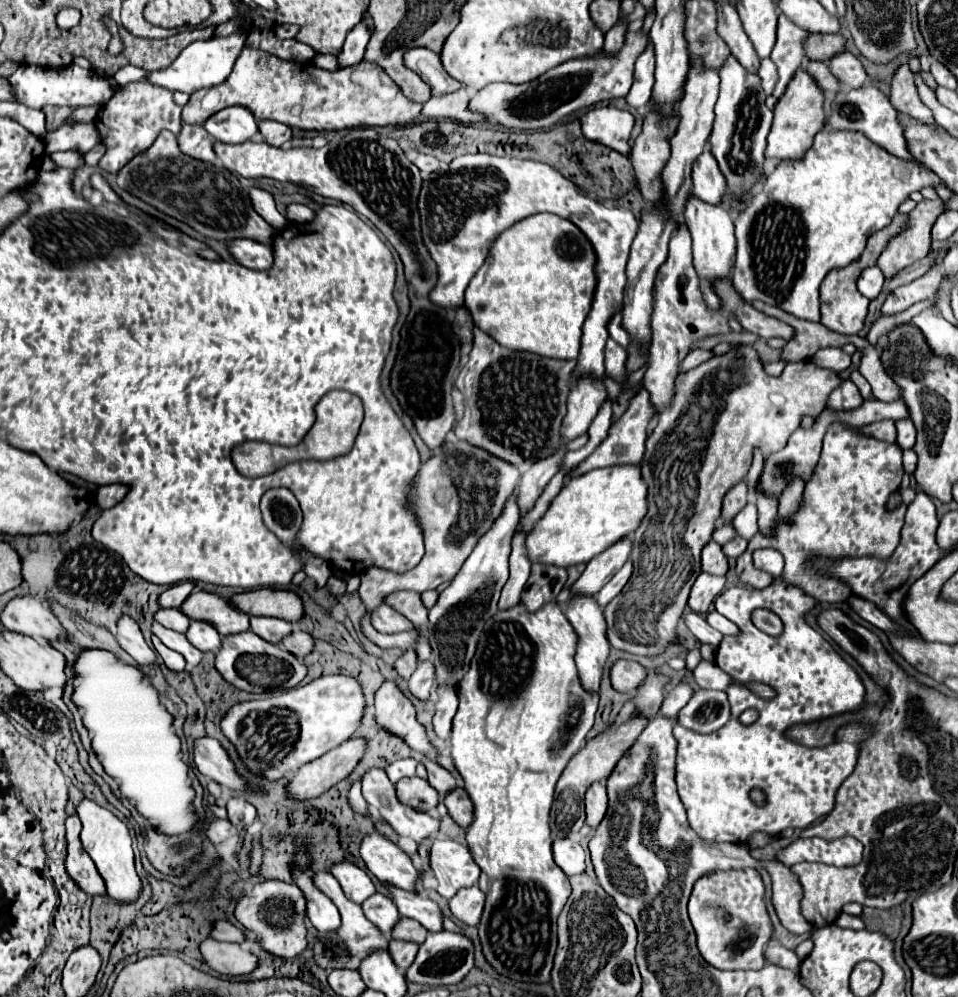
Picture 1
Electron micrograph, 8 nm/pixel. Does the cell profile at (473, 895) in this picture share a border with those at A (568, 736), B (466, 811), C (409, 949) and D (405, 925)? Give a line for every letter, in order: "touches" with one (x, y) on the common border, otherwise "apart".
A: touches (484, 903)
B: apart
C: apart
D: apart

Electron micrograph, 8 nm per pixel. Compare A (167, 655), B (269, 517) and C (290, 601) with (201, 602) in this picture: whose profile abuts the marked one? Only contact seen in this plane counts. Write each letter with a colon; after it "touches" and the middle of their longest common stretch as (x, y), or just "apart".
A: apart
B: apart
C: touches (236, 609)

